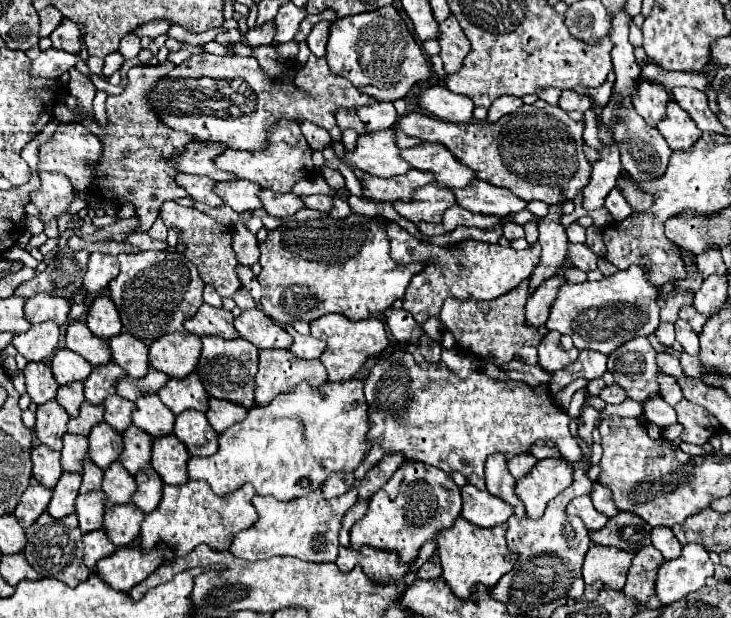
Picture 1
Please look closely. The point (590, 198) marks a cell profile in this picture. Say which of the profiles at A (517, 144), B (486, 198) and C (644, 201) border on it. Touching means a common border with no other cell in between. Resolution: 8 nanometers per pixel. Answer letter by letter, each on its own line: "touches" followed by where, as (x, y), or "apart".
A: touches (589, 178)
B: apart
C: touches (617, 178)

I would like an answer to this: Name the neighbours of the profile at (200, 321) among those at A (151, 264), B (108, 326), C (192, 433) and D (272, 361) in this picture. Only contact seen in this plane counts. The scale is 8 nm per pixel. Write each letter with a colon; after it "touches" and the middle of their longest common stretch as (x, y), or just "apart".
A: touches (190, 318)
B: apart
C: apart
D: apart

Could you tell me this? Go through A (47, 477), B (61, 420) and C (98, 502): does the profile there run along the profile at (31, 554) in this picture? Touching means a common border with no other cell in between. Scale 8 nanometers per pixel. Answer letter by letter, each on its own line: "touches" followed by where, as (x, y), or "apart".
A: apart
B: apart
C: touches (78, 523)

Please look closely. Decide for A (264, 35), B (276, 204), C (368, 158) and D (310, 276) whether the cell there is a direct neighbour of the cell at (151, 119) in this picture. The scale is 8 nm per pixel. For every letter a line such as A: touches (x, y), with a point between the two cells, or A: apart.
A: apart
B: apart
C: apart
D: apart

